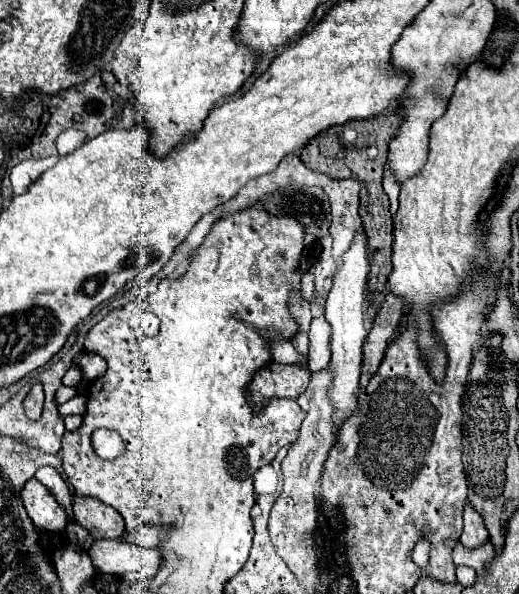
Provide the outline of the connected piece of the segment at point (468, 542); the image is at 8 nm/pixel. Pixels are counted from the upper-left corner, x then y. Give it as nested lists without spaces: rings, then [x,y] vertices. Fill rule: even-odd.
[[[465,507],[463,509],[463,533],[461,533],[459,541],[467,549],[475,549],[481,543],[485,543],[487,539],[489,539],[489,533],[487,533],[479,513],[475,513],[475,509],[471,509],[471,507]]]

